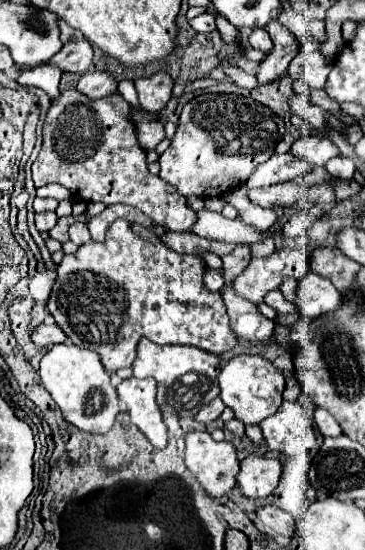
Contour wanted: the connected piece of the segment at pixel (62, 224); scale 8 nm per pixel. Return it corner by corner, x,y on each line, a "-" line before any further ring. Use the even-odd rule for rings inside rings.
81,214
77,217
75,216
67,216
67,218
59,218
59,222
55,224
55,228
49,232
49,236
53,238
53,240
59,240
59,242
67,242
69,240
69,236
67,236
67,228
73,224
73,222
82,221
88,222
85,217
85,214

